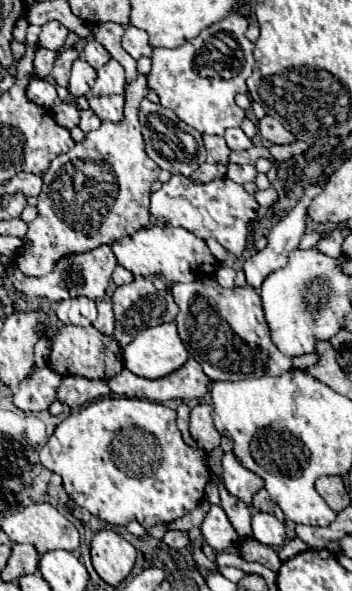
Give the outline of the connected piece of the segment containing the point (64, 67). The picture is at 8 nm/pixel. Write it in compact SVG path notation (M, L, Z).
M65 48L57 54L55 58L55 64L53 64L53 70L51 70L51 76L55 78L55 82L59 86L69 86L69 72L71 72L71 64L73 60L79 58L79 52L75 48Z

